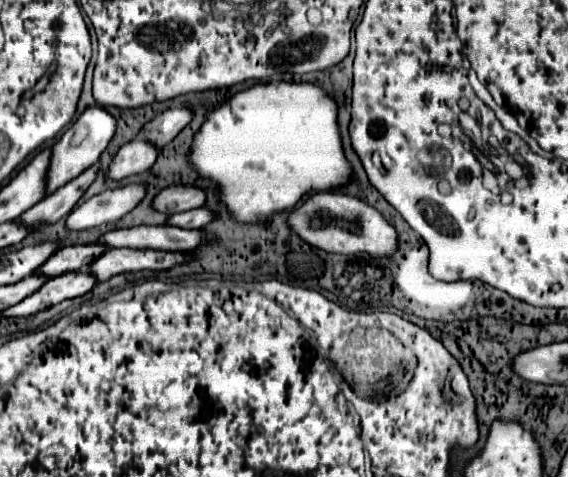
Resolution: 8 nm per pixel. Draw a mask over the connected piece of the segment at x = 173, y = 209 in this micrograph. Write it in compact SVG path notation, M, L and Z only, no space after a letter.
M168 186L160 190L154 200L152 208L164 214L176 214L186 212L192 208L200 208L204 204L204 192L194 186Z

